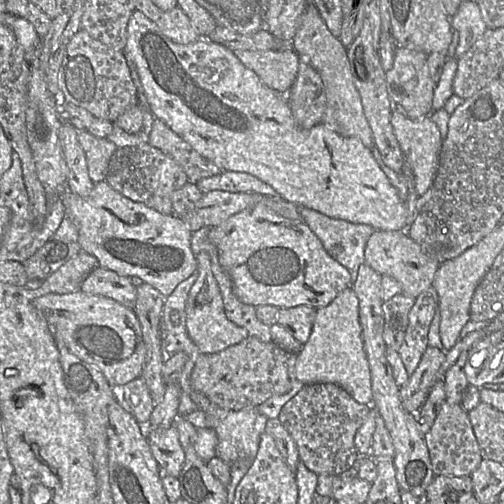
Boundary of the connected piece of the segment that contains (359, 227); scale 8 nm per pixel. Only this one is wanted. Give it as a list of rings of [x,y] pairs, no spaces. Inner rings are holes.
[[[300,207],[299,214],[328,254],[351,272],[354,281],[358,268],[365,263],[366,243],[376,230],[367,224],[331,218],[305,207]]]

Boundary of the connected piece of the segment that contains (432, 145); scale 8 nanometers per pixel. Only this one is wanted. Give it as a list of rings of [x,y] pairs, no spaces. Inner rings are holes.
[[[395,110],[391,124],[406,164],[414,176],[415,191],[423,195],[433,184],[439,166],[442,138],[429,118],[411,119]]]

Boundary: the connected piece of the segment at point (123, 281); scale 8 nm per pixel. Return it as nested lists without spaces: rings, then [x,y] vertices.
[[[97,267],[83,280],[80,290],[112,298],[133,308],[137,299],[137,285],[131,277],[120,276],[116,272]]]

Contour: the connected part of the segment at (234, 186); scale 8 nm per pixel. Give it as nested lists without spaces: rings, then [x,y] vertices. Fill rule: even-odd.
[[[222,172],[214,176],[202,178],[197,182],[197,185],[203,193],[219,190],[231,193],[250,192],[279,196],[271,186],[245,172]]]

